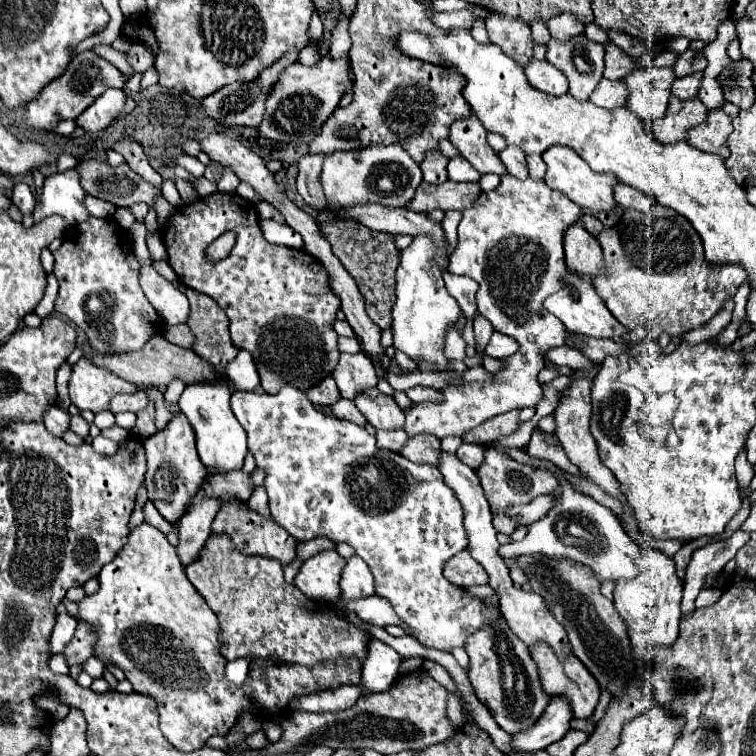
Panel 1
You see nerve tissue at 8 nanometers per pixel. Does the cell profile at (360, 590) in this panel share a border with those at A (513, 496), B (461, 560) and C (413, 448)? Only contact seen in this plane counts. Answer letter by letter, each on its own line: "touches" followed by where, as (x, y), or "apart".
A: apart
B: apart
C: apart

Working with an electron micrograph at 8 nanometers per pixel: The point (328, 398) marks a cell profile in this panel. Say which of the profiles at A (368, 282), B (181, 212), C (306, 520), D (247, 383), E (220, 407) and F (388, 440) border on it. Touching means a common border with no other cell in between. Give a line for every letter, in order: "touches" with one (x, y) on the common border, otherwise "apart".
A: apart
B: touches (319, 381)
C: touches (310, 400)
D: apart
E: apart
F: apart

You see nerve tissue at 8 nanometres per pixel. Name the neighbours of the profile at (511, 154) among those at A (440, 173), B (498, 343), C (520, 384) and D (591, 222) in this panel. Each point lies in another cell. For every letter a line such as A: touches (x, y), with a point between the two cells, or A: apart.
A: apart
B: apart
C: touches (517, 177)
D: apart

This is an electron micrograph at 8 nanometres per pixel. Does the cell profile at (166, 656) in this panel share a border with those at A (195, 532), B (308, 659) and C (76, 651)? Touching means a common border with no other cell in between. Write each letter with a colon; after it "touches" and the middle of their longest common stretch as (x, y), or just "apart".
A: touches (178, 558)
B: touches (211, 610)
C: touches (93, 632)

